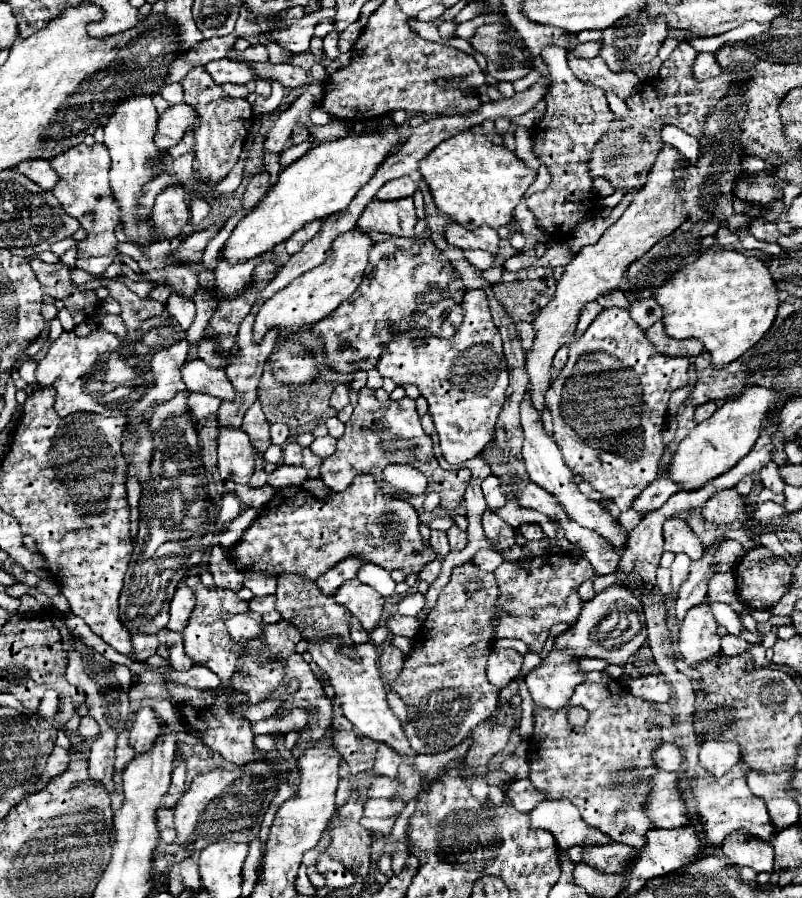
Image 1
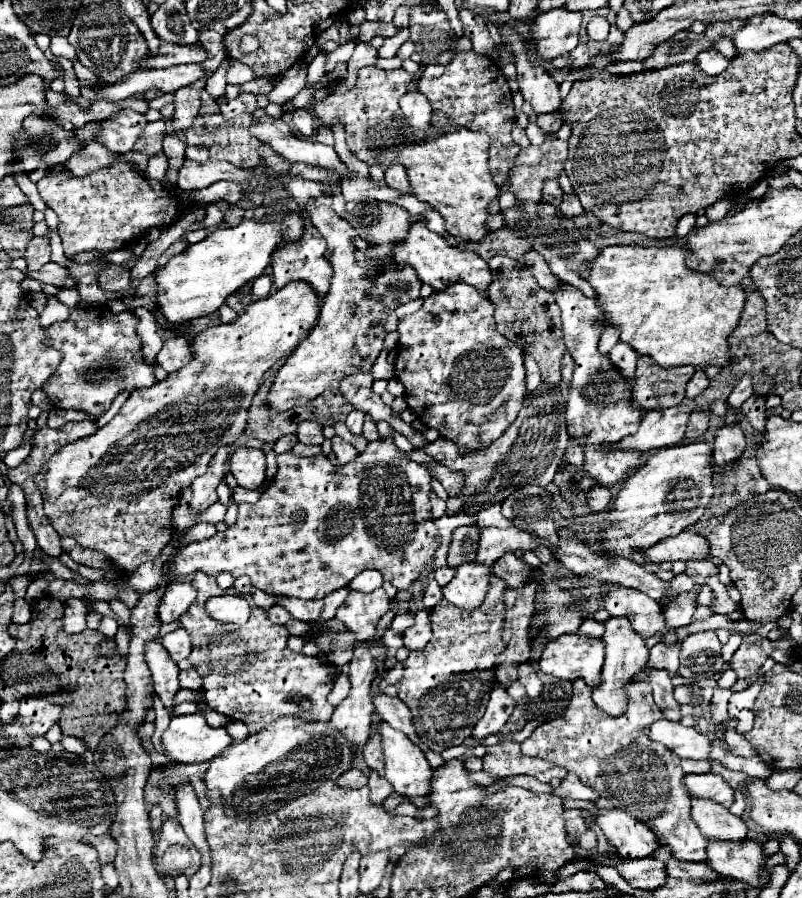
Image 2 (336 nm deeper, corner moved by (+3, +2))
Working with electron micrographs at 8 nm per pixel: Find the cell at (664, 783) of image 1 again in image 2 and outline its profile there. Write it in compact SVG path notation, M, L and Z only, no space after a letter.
M703 773L703 775L685 775L683 783L689 791L689 795L703 795L703 799L715 799L723 807L731 807L735 801L733 789L721 779L721 775L715 773Z

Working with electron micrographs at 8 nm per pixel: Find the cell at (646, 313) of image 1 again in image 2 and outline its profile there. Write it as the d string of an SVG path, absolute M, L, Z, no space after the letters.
M619 343L613 347L613 351L609 353L611 365L615 369L619 369L619 373L625 379L635 379L635 363L637 363L637 355L635 351L631 351L631 347L627 347L625 343Z

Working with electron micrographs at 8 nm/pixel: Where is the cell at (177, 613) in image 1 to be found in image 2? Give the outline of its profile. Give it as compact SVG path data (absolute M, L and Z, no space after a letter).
M177 629L177 631L167 633L167 635L163 637L161 645L163 645L163 649L169 653L169 657L171 657L175 663L179 663L181 659L189 657L189 653L191 653L191 649L193 649L193 647L191 647L191 639L189 639L189 635L187 635L185 629Z

